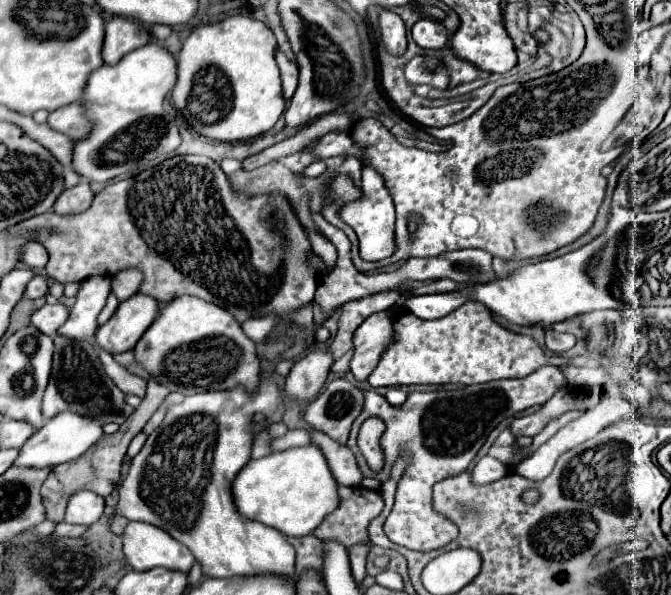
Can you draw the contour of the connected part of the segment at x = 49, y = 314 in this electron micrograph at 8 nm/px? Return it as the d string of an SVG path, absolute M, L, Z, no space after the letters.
M56 303L56 305L44 305L42 309L38 309L30 323L40 329L40 333L44 335L54 335L56 329L60 325L64 325L64 321L68 319L68 309L62 305L62 303Z

